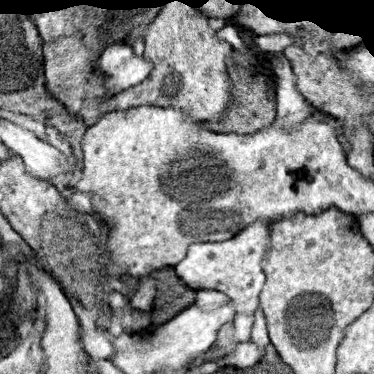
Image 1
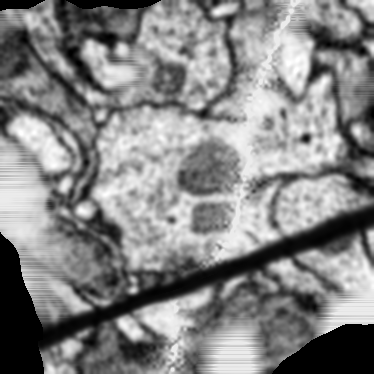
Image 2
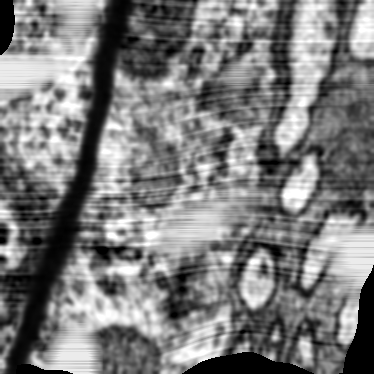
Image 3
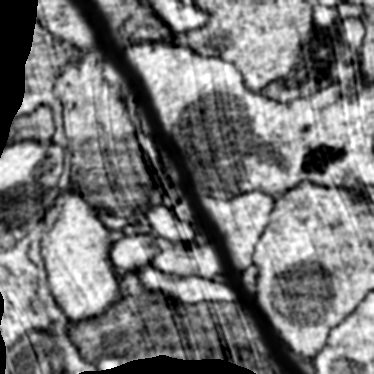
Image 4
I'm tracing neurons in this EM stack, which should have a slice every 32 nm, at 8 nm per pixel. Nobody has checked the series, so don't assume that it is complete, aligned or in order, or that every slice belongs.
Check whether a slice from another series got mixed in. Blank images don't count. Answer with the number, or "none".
3

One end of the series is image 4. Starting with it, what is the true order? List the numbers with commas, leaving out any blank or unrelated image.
4, 1, 2

